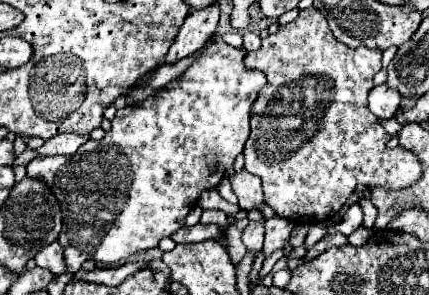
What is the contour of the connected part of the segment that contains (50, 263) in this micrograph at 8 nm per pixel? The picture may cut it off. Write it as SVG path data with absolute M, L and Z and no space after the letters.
M58 241L48 243L46 247L42 247L36 257L34 257L38 267L44 267L48 271L54 271L54 275L64 273L64 257L62 257L62 247Z

